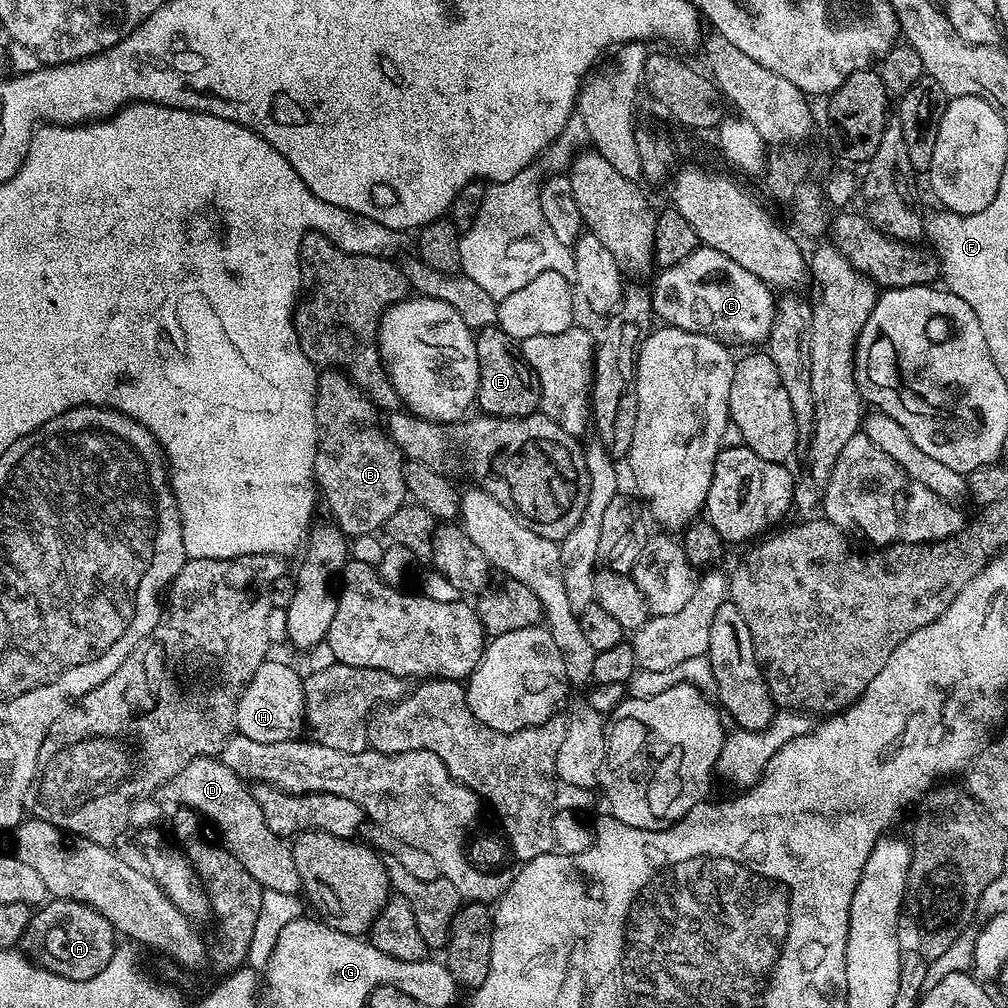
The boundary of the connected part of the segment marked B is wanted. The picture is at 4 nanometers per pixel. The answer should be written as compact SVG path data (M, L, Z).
M324 370L319 373L316 382L316 471L314 473L315 483L318 485L319 491L322 493L322 500L328 503L328 508L332 511L331 519L334 521L337 528L344 533L345 537L353 538L352 536L368 536L371 532L380 532L385 527L387 520L392 514L406 503L408 496L408 487L404 481L404 466L406 457L400 452L400 448L394 443L392 437L387 431L375 428L376 415L378 409L371 400L365 396L363 390L357 386L353 380L349 380L343 372L339 370Z

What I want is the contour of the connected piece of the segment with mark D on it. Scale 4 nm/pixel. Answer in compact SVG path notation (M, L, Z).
M214 756L194 758L194 762L190 762L184 767L184 771L178 773L172 780L170 788L171 791L176 791L176 796L180 799L179 803L183 807L194 809L199 816L204 817L209 825L216 824L217 830L220 831L219 839L224 847L230 854L234 854L234 858L238 858L238 862L242 862L242 866L246 866L246 870L250 870L250 874L254 874L254 878L260 883L261 888L282 890L282 894L291 896L295 896L301 891L298 866L294 866L289 841L275 836L270 830L270 826L266 826L266 818L262 816L262 806L258 806L252 788L249 787L243 776L234 774L234 770L230 770L230 766L226 766L223 760Z

